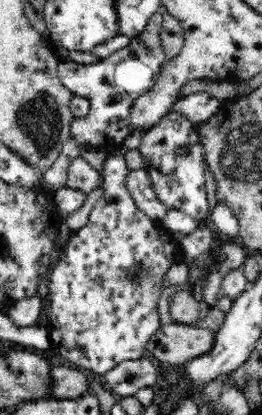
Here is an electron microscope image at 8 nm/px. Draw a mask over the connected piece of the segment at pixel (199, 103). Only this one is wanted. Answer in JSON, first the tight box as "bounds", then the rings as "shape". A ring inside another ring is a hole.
{"bounds":[170,92,220,123],"shape":[[[197,92],[189,96],[183,96],[173,102],[170,111],[176,111],[185,119],[193,123],[206,122],[220,106],[219,100],[207,92]]]}

